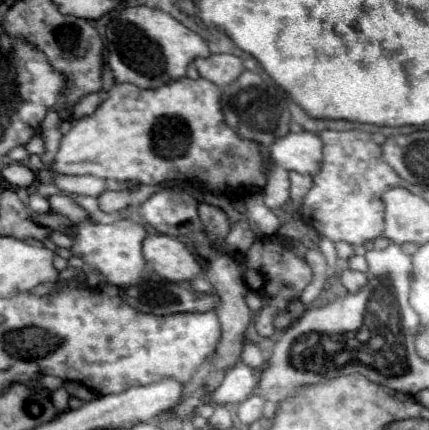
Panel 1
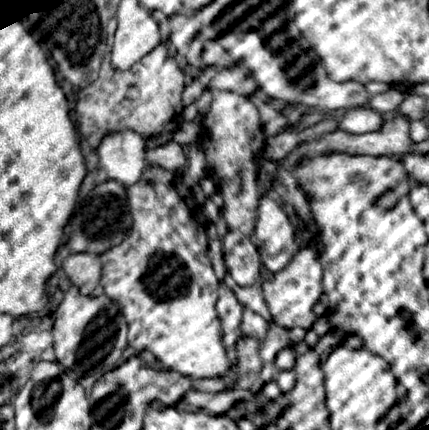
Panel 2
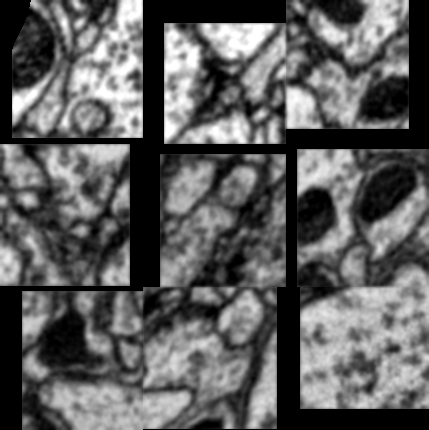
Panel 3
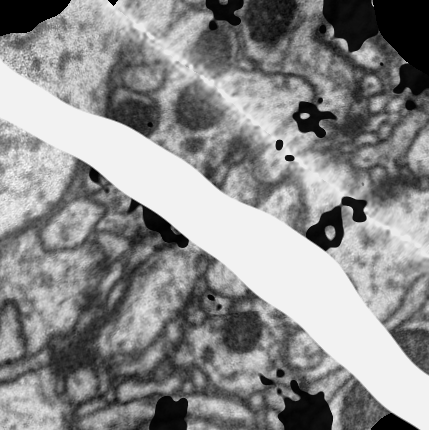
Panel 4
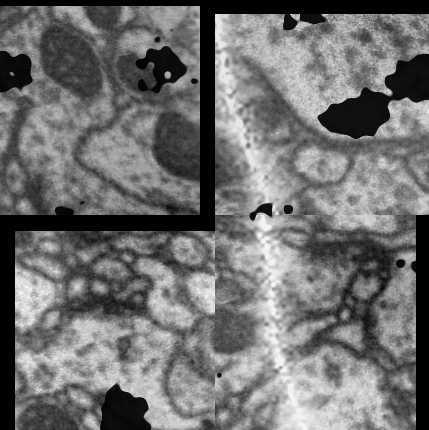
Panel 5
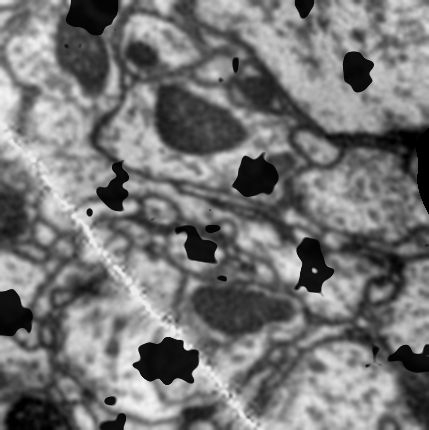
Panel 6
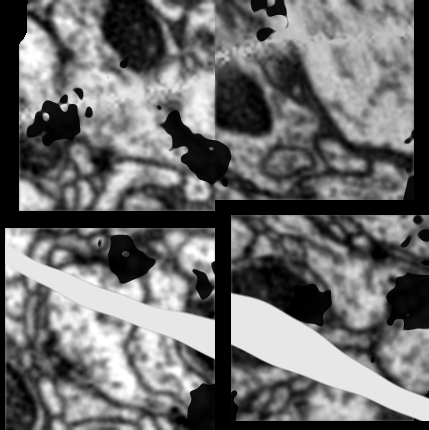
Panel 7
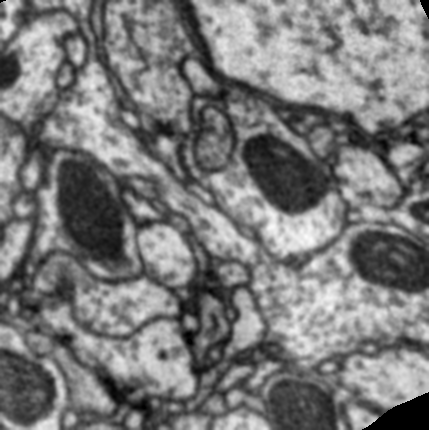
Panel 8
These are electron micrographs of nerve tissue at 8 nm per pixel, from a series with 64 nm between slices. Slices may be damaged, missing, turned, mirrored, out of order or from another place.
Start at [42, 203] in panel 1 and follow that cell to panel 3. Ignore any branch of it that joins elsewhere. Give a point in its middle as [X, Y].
[282, 72]

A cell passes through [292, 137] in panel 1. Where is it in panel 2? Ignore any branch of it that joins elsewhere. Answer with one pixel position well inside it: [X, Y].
[121, 152]

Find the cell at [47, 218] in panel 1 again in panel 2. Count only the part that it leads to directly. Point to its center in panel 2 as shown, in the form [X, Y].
[285, 359]

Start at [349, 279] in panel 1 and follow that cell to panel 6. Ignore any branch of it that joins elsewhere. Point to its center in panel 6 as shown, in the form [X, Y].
[381, 292]

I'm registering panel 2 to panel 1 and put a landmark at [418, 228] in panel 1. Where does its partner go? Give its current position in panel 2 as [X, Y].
[140, 23]

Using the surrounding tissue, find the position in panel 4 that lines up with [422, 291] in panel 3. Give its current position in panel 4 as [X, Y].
[85, 13]

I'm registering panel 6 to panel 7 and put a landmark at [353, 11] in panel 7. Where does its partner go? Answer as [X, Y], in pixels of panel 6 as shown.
[323, 7]

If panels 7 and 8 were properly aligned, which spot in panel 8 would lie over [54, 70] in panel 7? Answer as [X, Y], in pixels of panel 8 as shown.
[385, 354]

